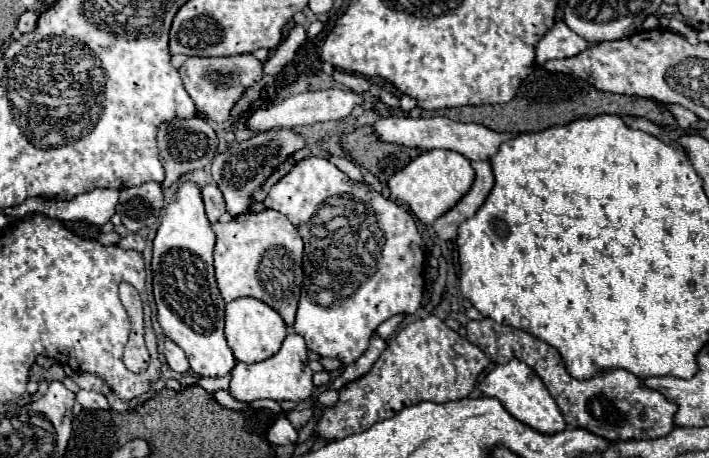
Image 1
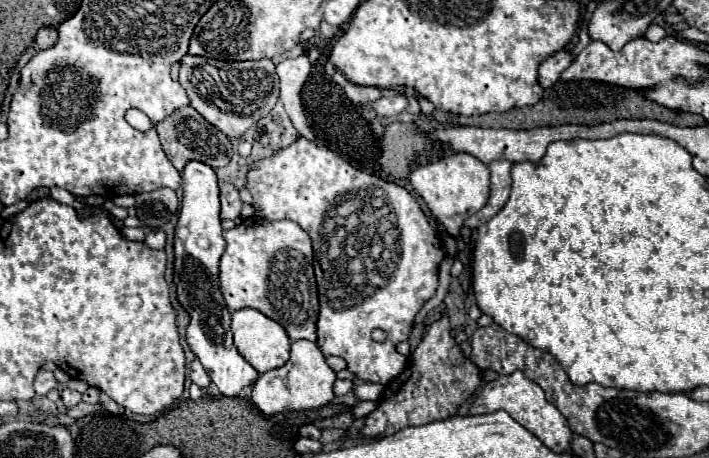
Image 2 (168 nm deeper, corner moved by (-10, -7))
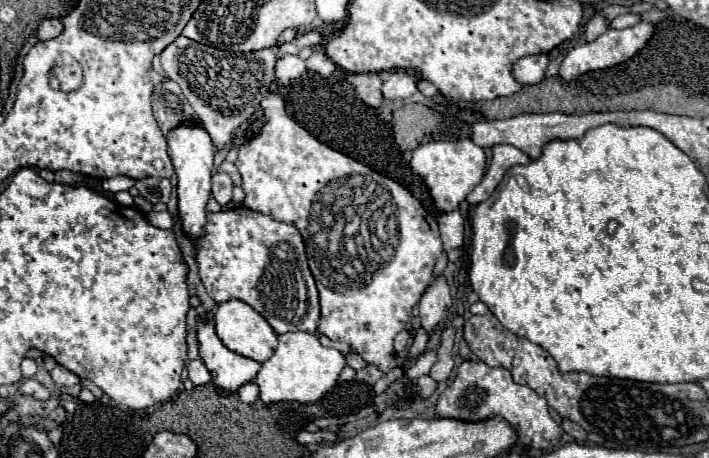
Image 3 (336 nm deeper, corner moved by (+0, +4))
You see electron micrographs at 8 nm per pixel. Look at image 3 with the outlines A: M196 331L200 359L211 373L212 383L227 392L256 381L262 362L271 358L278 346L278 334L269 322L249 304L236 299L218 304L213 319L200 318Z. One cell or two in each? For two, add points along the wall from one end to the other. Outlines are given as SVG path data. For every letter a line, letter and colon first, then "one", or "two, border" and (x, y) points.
A: two, border (212, 319), (214, 332), (230, 349), (261, 363)

